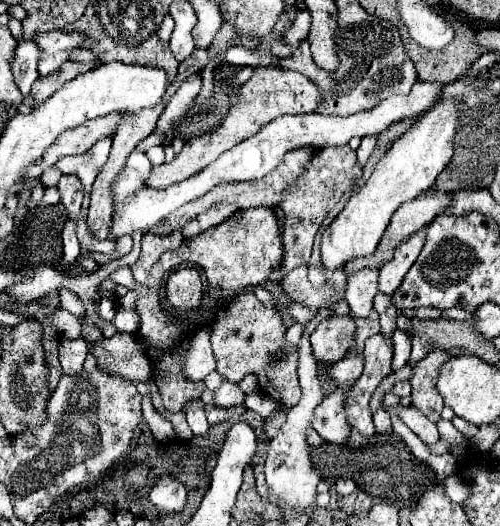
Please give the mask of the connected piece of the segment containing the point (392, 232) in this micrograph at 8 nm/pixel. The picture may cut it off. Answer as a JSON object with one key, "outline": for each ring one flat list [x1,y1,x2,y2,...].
{"outline":[[431,190,431,194,427,196,417,196,417,200,411,200,409,204,401,204,401,208,397,208,397,212,391,216,389,228,385,230,385,236,381,238,377,252,373,252,373,256,367,256,365,260,349,260,349,264,345,264,343,268,345,274,349,276,363,268,379,270,385,262,393,258,395,246,401,244,405,236,411,236,413,232,427,226,449,204,451,204,449,194,439,192,439,190]]}

